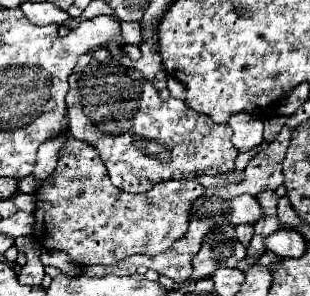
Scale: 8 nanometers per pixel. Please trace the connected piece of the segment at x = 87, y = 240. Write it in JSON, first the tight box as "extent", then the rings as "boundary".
{"extent":[32,137,204,265],"boundary":[[[68,137],[58,153],[58,165],[52,177],[46,179],[36,193],[36,225],[32,235],[42,247],[64,251],[78,265],[116,265],[132,255],[158,255],[172,247],[172,243],[178,241],[188,229],[194,201],[204,195],[204,185],[196,181],[164,181],[146,195],[128,195],[110,183],[108,171],[94,147]]]}

